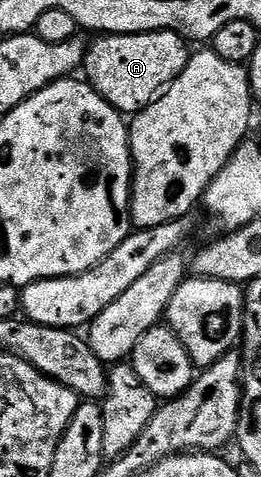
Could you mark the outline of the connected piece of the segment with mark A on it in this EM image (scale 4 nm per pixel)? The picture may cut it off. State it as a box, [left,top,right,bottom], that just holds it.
[84,31,191,117]

